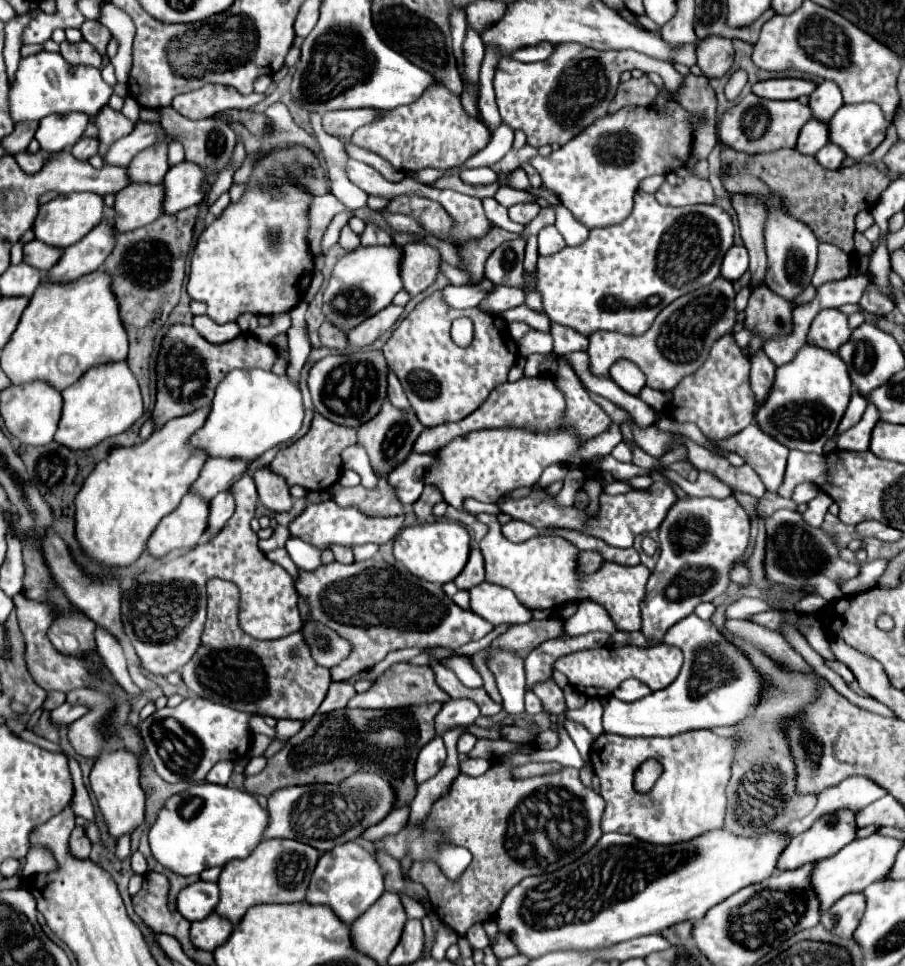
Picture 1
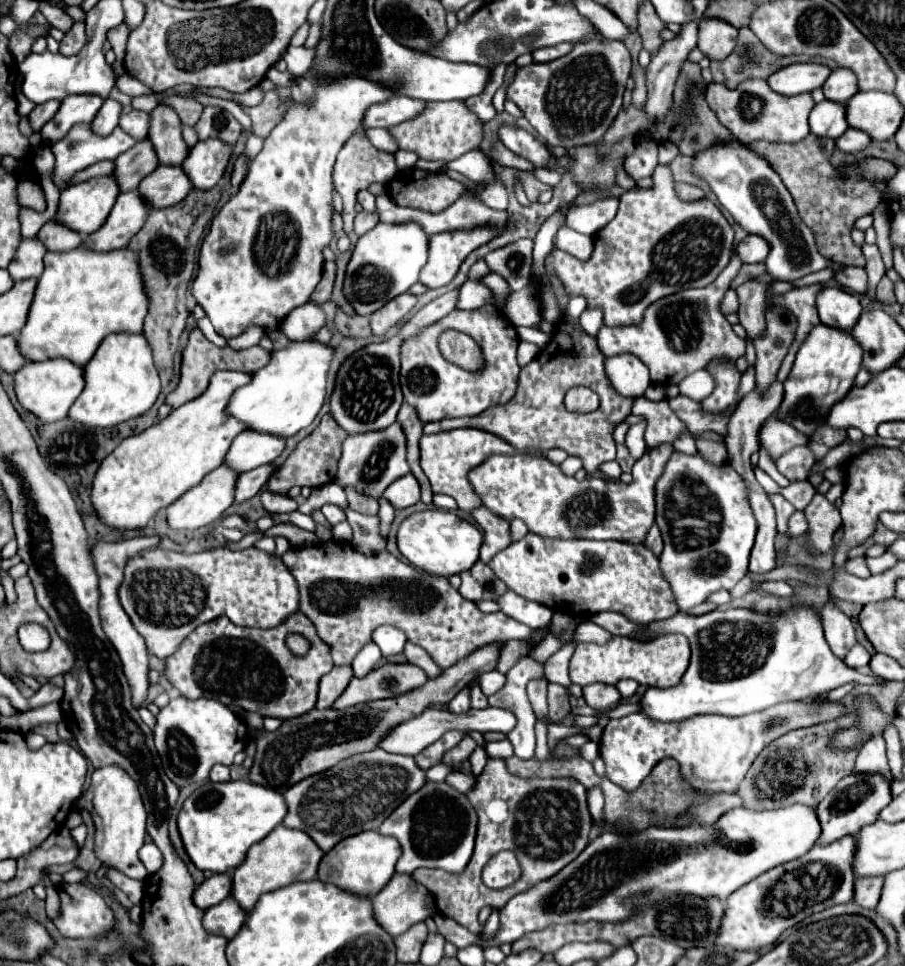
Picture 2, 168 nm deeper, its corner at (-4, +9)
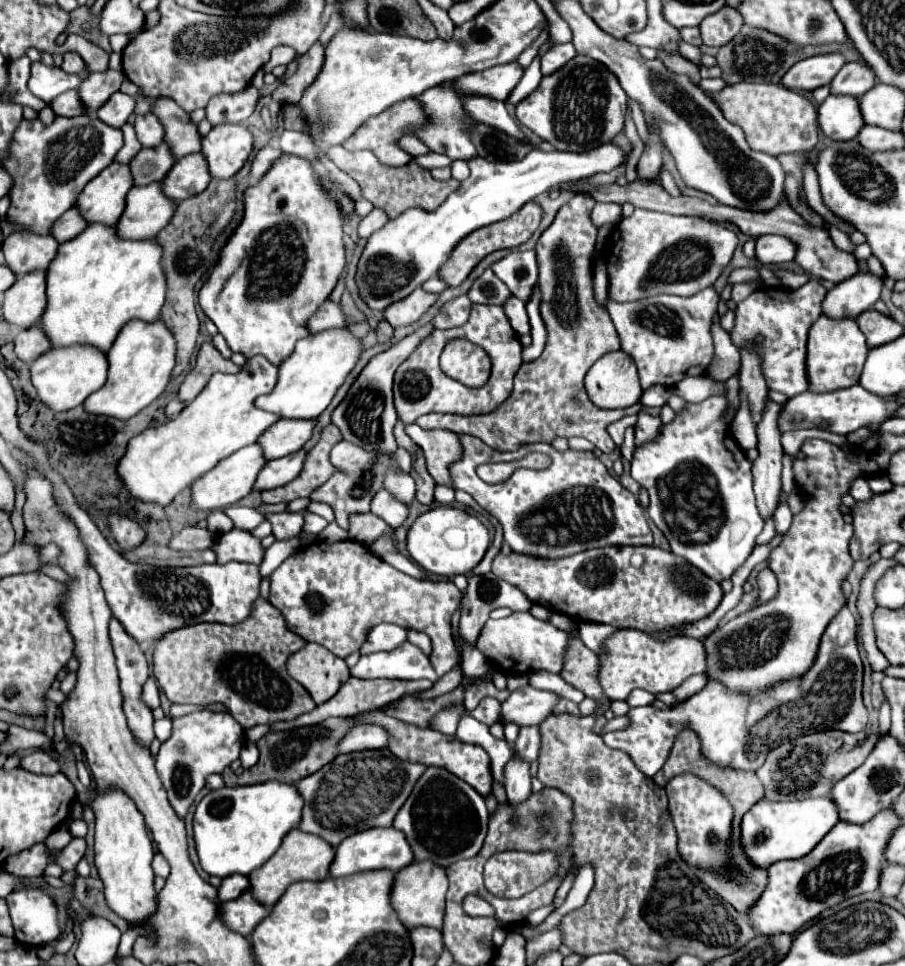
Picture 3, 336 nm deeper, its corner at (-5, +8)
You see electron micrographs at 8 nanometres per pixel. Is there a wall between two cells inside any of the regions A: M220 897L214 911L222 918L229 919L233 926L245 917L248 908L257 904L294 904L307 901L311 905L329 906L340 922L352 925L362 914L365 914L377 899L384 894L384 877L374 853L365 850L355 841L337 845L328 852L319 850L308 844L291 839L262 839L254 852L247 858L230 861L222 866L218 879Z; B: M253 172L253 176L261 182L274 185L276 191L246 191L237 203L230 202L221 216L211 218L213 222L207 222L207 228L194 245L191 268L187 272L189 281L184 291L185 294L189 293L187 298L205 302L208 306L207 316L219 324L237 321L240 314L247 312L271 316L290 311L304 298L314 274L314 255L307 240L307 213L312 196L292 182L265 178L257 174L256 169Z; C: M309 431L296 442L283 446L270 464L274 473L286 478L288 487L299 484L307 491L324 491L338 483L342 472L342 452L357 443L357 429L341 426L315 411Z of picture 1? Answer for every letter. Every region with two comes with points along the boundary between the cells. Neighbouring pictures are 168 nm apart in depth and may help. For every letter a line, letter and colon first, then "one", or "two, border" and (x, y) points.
A: two, border (320, 853), (316, 866), (311, 872), (305, 892), (306, 900)
B: one
C: one

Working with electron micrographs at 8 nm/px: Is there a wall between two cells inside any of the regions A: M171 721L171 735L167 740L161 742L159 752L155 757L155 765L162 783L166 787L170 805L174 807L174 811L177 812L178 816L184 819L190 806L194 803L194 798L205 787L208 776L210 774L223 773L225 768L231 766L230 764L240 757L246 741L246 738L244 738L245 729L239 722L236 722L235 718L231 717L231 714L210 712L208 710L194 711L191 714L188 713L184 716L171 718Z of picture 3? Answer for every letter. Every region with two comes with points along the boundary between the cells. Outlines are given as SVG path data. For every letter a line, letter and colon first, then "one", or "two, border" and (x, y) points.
A: one

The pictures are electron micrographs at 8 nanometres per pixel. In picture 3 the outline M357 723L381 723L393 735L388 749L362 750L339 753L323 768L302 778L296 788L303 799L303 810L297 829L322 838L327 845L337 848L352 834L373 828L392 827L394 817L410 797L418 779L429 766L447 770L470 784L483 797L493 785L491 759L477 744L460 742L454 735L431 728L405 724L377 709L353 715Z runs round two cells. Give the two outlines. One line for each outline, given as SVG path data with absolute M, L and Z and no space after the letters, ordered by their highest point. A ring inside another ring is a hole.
M377 709L353 715L357 723L381 723L393 735L393 741L389 742L388 749L398 758L422 764L426 767L435 766L447 770L470 784L474 790L483 797L489 795L493 785L493 774L491 773L491 759L486 750L477 744L460 742L454 735L437 732L431 728L418 728L418 726L405 724L387 713L379 713Z
M387 749L339 753L318 772L297 782L296 788L303 799L297 829L315 834L336 849L344 839L357 832L392 827L396 813L425 770L426 766L404 761Z

